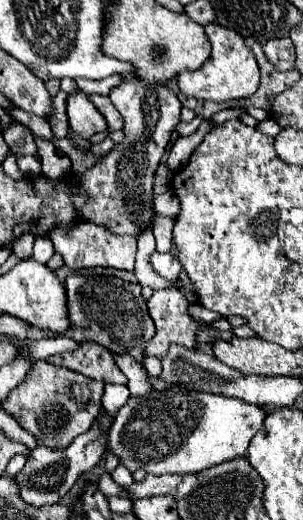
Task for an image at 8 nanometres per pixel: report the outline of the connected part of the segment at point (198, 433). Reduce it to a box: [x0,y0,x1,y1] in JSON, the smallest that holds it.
[108,386,266,476]

